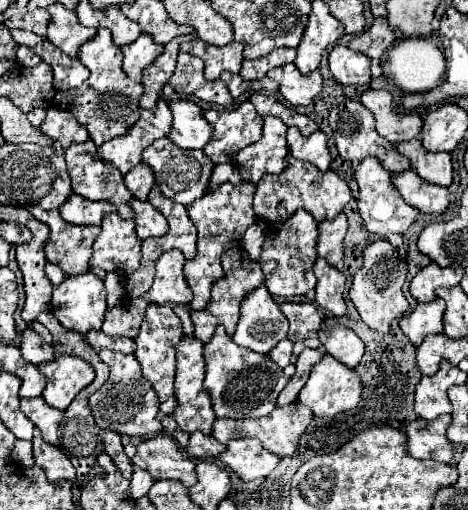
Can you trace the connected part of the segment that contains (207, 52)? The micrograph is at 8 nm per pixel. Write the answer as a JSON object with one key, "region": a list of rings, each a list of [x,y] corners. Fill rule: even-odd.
{"region":[[[194,38],[190,42],[184,42],[182,50],[204,60],[204,76],[206,76],[206,80],[220,78],[220,74],[224,70],[238,74],[240,66],[242,66],[242,60],[244,60],[242,58],[242,50],[244,50],[242,42],[232,42],[228,46],[218,48],[218,46],[210,46],[210,44]]]}

